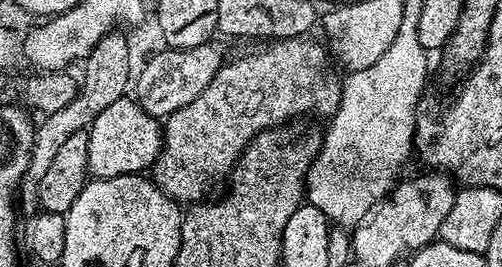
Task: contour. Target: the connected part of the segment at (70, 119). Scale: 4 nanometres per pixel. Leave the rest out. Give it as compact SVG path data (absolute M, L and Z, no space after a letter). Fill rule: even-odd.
M123 32L106 34L101 40L97 40L97 48L89 52L89 56L82 63L81 81L78 83L78 94L67 106L58 109L57 112L46 115L35 128L33 140L33 152L29 160L29 168L25 172L23 181L17 191L17 202L24 215L30 216L36 213L39 201L39 185L45 172L49 172L49 164L53 164L58 150L72 141L76 136L82 135L113 104L121 100L128 93L133 82L133 70L131 74L131 46ZM80 133L80 134L79 134Z

